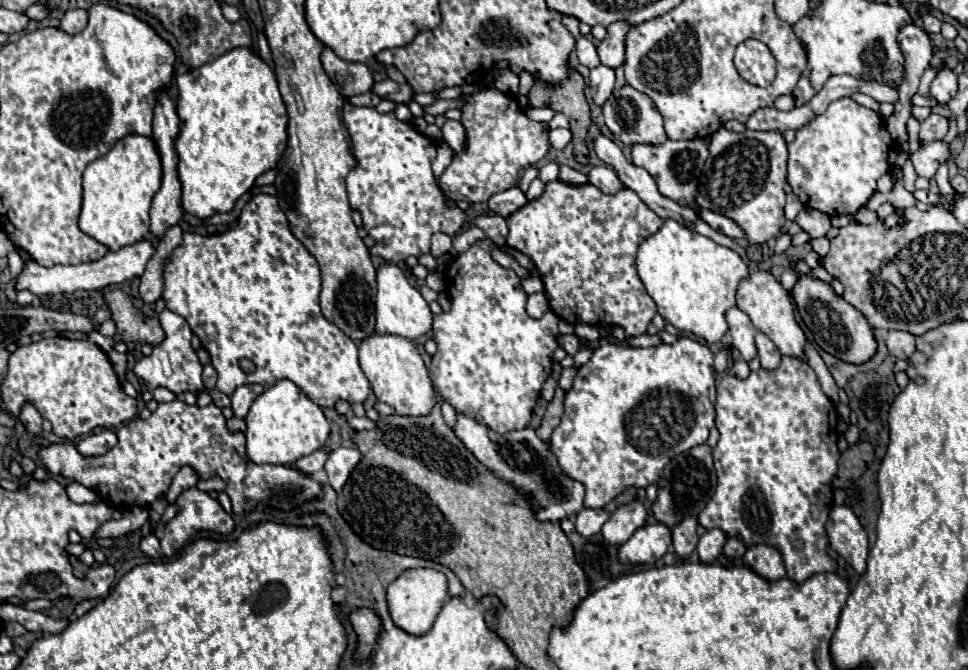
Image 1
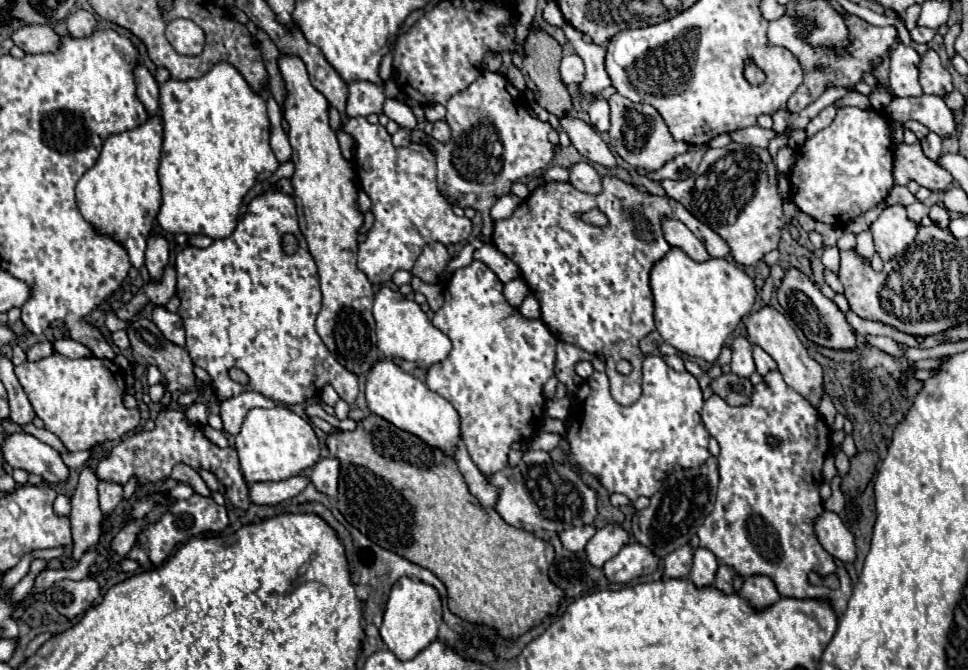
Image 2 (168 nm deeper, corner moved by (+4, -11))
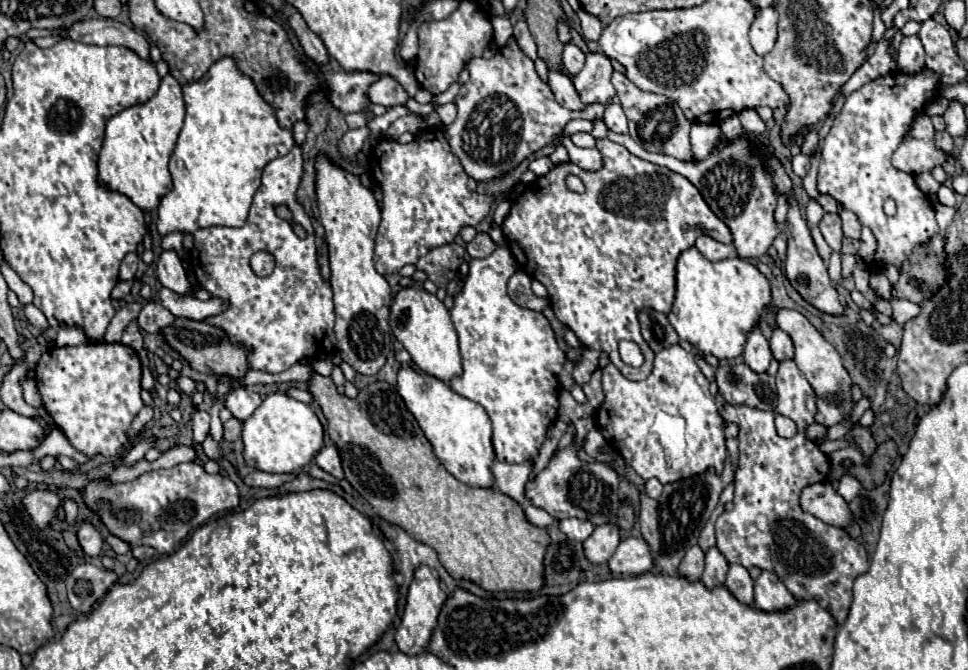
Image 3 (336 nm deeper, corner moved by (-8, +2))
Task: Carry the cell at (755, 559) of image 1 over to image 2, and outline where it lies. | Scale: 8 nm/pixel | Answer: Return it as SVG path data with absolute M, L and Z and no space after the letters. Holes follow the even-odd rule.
M748 576L748 578L744 578L744 586L742 586L740 594L744 598L748 598L750 606L756 606L758 610L780 600L778 590L768 576Z

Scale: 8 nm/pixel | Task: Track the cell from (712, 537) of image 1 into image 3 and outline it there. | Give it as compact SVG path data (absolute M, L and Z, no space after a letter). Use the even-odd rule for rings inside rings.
M716 547L708 549L708 553L706 553L706 569L704 569L704 575L702 575L702 583L708 589L714 589L716 585L724 585L726 573L728 573L726 557Z

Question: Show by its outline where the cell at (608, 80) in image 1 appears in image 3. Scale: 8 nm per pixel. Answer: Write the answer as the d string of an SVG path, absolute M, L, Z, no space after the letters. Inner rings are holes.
M608 103L606 105L606 113L604 113L604 123L610 131L614 133L628 133L628 125L626 125L626 115L622 111L622 107L618 103Z

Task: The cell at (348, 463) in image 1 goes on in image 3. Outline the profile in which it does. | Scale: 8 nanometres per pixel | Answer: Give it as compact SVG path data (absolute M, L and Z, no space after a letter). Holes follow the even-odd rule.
M328 445L328 447L322 447L316 455L316 465L322 467L324 471L328 471L330 475L334 475L336 479L344 479L344 473L342 473L342 465L340 465L340 457L338 457L338 451L334 445Z

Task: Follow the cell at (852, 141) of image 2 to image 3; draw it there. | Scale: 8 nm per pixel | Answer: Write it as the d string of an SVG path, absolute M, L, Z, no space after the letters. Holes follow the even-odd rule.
M922 69L914 75L898 71L878 77L846 99L824 139L818 167L818 191L832 195L844 209L856 213L862 225L868 225L876 237L878 247L874 251L874 261L878 265L894 265L898 271L902 271L904 261L916 247L926 245L932 235L940 233L940 227L934 219L930 197L918 189L912 175L892 167L890 157L912 127L914 117L938 95L940 87L940 75L932 69ZM890 197L896 201L897 210L893 216L882 211L884 201Z

